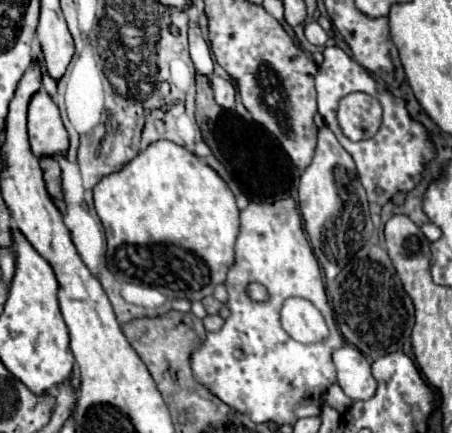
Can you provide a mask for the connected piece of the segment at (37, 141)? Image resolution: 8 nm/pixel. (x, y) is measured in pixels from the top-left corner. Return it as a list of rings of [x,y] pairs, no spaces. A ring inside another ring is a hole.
[[[40,88],[28,104],[28,136],[34,156],[54,156],[68,150],[68,132],[62,124],[56,102]]]

